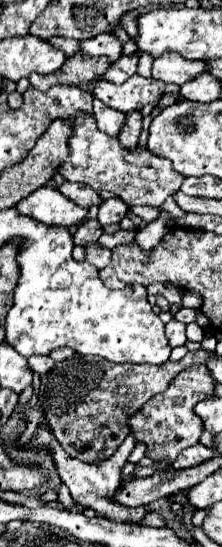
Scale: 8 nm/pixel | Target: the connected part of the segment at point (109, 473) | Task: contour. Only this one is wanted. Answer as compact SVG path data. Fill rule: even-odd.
M39 424L37 432L33 434L33 438L31 438L29 444L31 444L31 448L35 448L35 450L47 450L47 452L51 454L59 478L67 484L67 488L69 488L69 492L71 492L71 496L73 496L73 500L75 500L77 504L83 504L83 506L95 510L99 516L111 518L111 520L115 520L115 522L129 522L129 524L133 524L133 522L141 520L141 518L147 514L145 508L135 508L133 512L129 512L127 508L115 508L115 504L109 504L109 500L101 500L101 492L113 492L113 488L117 488L117 484L119 484L119 470L123 468L123 464L127 462L131 450L133 450L133 446L135 446L131 434L125 438L125 442L121 444L121 448L117 448L117 452L115 452L109 460L103 460L103 462L97 462L97 464L85 464L85 462L81 462L81 460L77 460L77 458L71 458L71 456L61 448L61 444L55 440L55 436L49 432L47 424Z

